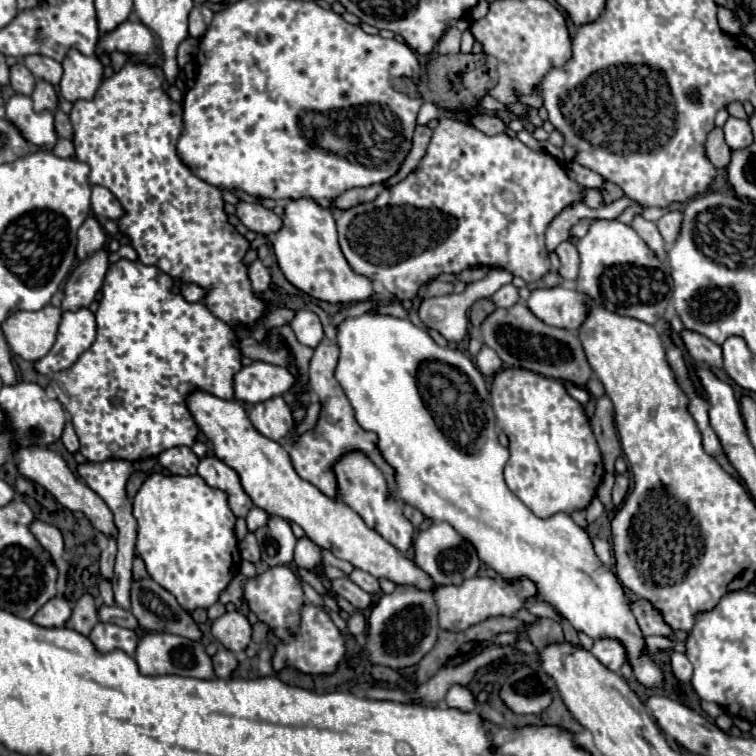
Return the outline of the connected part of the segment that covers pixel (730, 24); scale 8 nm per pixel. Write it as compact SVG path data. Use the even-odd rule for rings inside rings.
M726 8L718 10L718 24L720 24L720 28L724 32L738 32L740 30L740 22L736 22L734 16L732 16L732 12L726 10Z

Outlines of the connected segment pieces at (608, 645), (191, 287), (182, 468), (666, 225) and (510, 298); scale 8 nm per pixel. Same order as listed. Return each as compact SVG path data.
M610 638L596 640L594 648L590 652L612 672L618 672L620 666L624 664L624 660L626 660L624 646L618 640L610 640Z
M182 284L182 286L180 286L180 294L182 294L184 300L188 300L188 302L200 302L200 300L204 298L206 290L200 288L200 286L196 286L196 284Z
M176 446L176 448L170 448L160 454L160 464L164 468L168 468L172 474L180 474L180 476L196 474L198 462L200 462L200 458L188 446Z
M668 212L656 222L656 226L658 226L658 230L668 246L672 246L676 242L676 236L680 234L680 224L682 224L680 212Z
M506 284L498 292L494 292L490 300L496 304L496 308L510 308L512 304L516 304L520 300L518 288L512 286L512 284Z

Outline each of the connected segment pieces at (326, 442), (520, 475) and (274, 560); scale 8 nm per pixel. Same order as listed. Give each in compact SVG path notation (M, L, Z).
M320 342L314 348L314 356L312 356L310 368L308 368L308 380L310 380L310 388L320 396L320 402L322 402L322 412L320 412L320 420L318 420L318 426L316 426L316 430L322 436L320 438L314 438L312 432L306 432L306 434L300 436L300 440L290 450L290 458L292 458L292 464L296 468L296 472L304 480L308 480L316 488L320 488L330 498L336 498L338 496L338 492L336 492L336 478L334 478L332 466L348 450L356 450L356 448L362 450L386 476L392 476L394 474L394 470L384 462L384 458L376 450L376 434L364 430L356 422L354 408L350 406L350 400L344 396L344 390L340 388L338 380L334 378L336 362L338 362L338 348L336 348L336 344Z
M506 368L496 372L490 392L496 422L510 440L510 460L504 470L508 488L540 518L548 518L556 512L572 514L574 510L586 508L596 496L598 484L604 476L604 466L584 406L566 392L560 380L544 378L522 368Z
M272 516L266 526L256 530L256 538L258 538L260 550L262 550L262 560L268 566L292 562L296 536L284 518Z

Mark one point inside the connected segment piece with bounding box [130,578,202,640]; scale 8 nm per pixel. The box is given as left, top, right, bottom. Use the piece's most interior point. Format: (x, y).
(156, 610)

